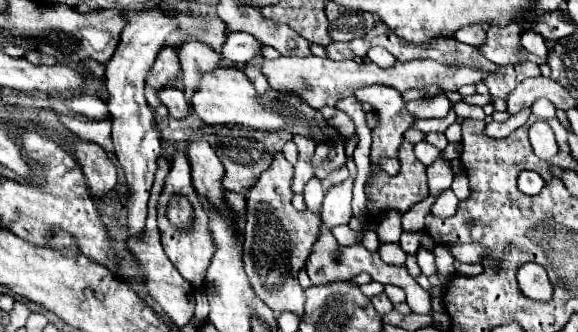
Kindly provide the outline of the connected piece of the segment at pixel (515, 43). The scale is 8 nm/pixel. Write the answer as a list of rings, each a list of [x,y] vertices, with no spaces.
[[[512,21],[504,27],[490,25],[486,31],[486,41],[478,49],[486,59],[490,59],[496,65],[518,63],[518,59],[514,59],[516,51],[522,49],[518,21]]]

